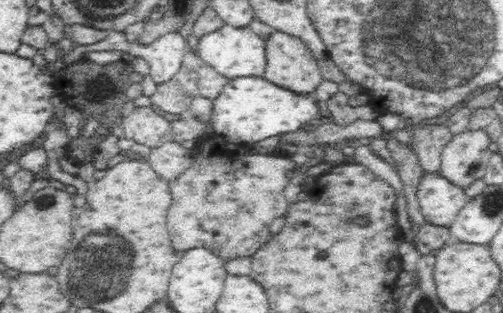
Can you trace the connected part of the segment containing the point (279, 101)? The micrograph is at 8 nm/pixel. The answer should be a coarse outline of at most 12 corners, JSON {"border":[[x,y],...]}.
{"border":[[264,77],[228,80],[214,133],[253,144],[318,117],[312,93]]}

